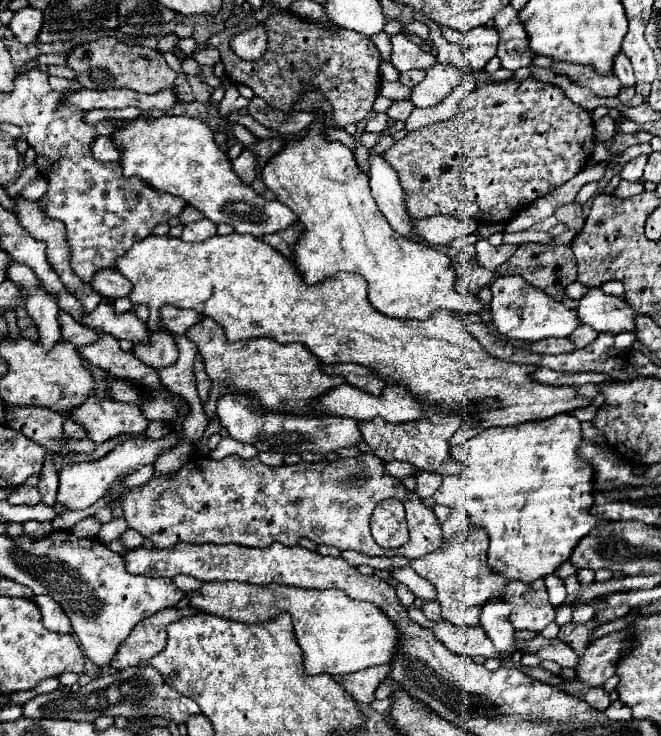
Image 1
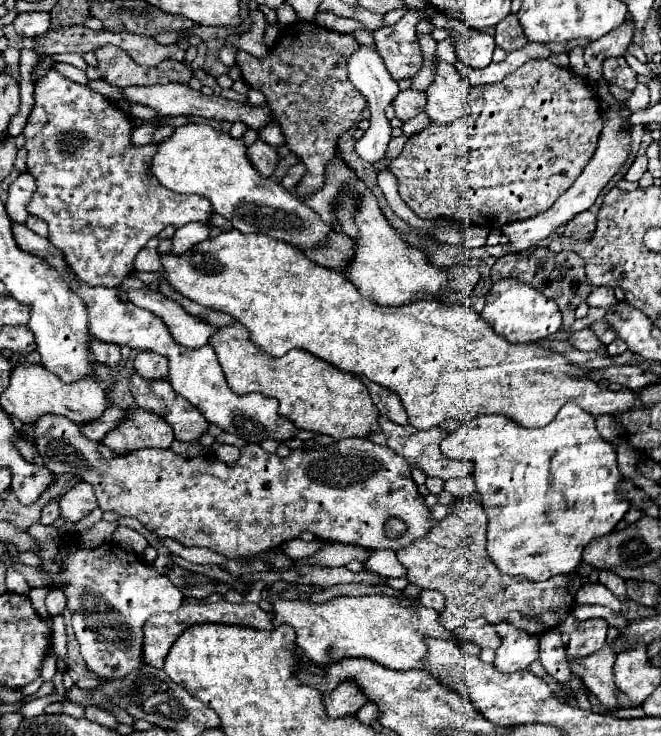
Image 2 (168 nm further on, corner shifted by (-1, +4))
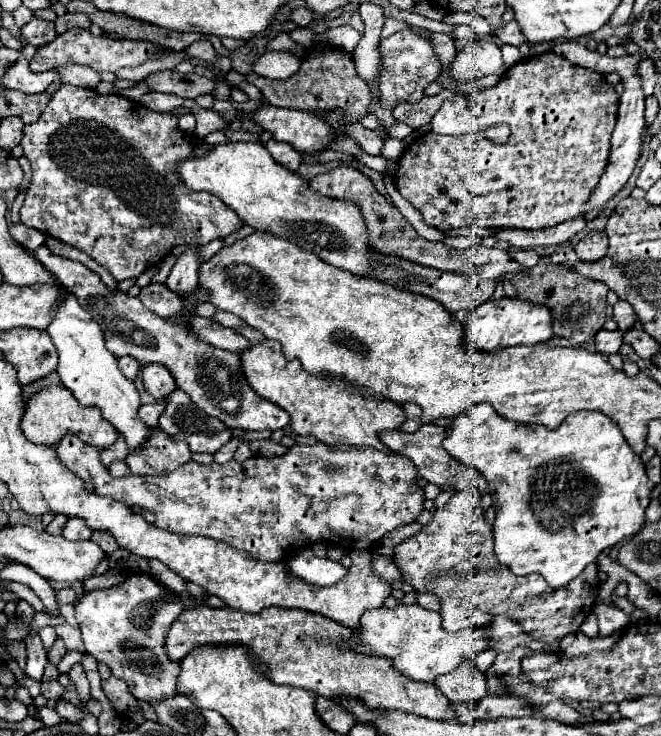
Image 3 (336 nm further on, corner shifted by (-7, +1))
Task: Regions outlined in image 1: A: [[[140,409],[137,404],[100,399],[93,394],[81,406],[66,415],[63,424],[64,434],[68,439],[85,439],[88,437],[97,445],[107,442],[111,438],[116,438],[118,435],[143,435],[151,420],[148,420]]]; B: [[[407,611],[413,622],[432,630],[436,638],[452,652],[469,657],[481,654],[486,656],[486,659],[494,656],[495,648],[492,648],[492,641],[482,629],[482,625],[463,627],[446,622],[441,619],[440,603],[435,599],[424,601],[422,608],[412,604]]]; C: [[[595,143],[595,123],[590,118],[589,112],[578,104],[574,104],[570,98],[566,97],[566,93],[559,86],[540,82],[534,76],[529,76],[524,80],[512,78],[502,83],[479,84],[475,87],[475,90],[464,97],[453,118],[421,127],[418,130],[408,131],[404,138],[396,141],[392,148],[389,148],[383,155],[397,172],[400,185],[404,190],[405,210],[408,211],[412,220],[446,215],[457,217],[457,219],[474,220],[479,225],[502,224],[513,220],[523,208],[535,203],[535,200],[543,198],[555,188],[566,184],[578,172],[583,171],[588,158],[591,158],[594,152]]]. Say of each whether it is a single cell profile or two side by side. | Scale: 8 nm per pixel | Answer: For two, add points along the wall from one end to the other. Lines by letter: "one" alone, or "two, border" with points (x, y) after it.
A: two, border (66, 416), (79, 423), (87, 436)
B: two, border (421, 608), (421, 611), (428, 618), (441, 619)
C: one

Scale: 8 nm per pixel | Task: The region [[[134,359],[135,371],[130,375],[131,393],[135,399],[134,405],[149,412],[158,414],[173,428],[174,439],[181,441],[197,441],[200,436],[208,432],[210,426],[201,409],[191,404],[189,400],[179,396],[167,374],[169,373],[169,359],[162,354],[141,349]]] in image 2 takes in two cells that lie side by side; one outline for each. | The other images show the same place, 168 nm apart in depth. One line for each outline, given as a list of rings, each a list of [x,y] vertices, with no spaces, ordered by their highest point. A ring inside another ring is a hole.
[[[141,349],[134,359],[134,368],[140,376],[148,380],[166,378],[169,373],[169,359],[162,354]]]
[[[132,371],[130,384],[131,393],[135,399],[134,405],[158,414],[167,421],[170,427],[173,428],[174,439],[181,441],[197,441],[202,434],[208,432],[207,429],[210,424],[201,413],[201,409],[197,408],[197,405],[191,404],[186,398],[179,396],[178,392],[173,390],[173,386],[167,377],[159,378],[159,380],[148,380],[140,376],[137,371]]]

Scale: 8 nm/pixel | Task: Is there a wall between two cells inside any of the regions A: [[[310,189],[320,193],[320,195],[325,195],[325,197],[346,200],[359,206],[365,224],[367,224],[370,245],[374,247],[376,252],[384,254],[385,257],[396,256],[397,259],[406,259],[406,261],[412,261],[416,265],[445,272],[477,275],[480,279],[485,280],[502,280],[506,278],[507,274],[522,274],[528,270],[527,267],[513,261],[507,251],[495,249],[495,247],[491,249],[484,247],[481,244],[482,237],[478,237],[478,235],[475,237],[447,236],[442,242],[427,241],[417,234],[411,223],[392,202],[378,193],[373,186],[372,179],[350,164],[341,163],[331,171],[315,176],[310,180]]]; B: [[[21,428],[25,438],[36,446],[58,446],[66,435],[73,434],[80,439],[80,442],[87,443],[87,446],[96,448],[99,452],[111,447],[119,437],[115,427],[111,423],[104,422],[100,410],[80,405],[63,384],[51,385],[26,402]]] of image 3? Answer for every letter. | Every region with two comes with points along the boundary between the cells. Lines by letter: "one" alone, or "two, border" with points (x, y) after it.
A: two, border (442, 243), (454, 248), (466, 248), (477, 243), (480, 244)
B: one

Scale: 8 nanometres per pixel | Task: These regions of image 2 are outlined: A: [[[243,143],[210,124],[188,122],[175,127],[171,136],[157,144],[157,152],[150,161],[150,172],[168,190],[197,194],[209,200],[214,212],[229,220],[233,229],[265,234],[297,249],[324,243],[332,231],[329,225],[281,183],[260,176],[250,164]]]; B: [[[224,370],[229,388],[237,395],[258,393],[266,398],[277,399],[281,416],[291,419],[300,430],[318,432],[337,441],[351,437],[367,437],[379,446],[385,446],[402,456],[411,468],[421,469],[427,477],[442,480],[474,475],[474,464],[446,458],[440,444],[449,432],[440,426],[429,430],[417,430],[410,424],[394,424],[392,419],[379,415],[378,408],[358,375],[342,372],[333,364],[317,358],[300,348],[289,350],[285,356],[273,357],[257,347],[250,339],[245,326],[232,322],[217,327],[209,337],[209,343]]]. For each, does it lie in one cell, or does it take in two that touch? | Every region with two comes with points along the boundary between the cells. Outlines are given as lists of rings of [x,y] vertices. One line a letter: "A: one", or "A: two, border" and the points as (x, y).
A: one
B: two, border (380, 415), (377, 418), (377, 430), (365, 436)

